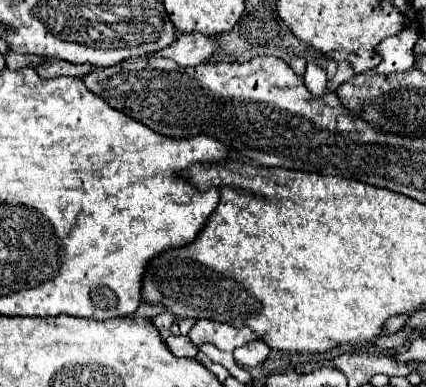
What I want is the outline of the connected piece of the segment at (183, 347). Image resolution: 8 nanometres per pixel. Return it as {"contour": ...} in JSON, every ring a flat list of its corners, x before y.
{"contour":[[170,335,164,339,164,343,170,349,170,353,176,357,196,357,198,353,198,347,194,347,184,335]]}

